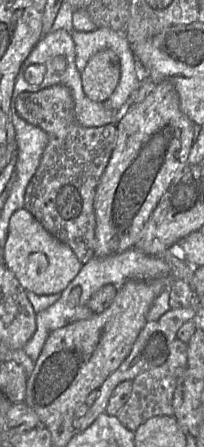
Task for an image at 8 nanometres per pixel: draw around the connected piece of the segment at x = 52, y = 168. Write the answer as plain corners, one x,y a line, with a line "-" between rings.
62,84
54,85
38,92
23,92
16,100
18,114
26,122
41,128
48,135
48,143
40,164
28,184
24,196
24,208
54,237
68,245
81,264
95,256
96,218
94,196
100,178
110,160
117,138
114,124
99,127
84,127
76,119
74,101
70,89

